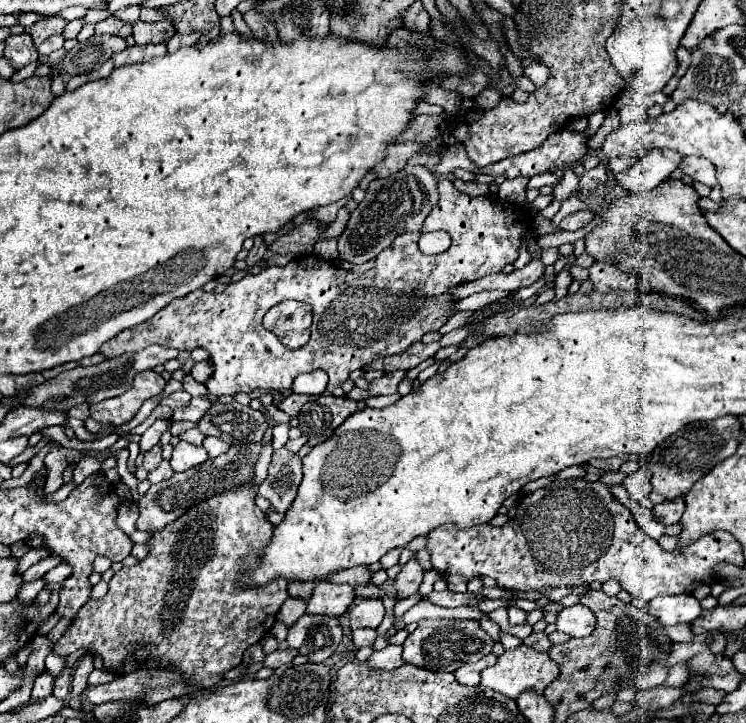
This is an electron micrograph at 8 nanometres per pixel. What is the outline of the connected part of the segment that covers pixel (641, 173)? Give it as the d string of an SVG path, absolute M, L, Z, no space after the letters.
M654 149L640 157L626 171L614 175L614 183L628 193L646 193L666 181L674 169L678 169L682 155L670 149Z

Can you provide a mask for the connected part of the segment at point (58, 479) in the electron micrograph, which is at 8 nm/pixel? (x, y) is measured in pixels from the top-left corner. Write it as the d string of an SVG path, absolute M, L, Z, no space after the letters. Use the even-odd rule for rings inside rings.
M55 442L56 447L48 452L44 458L44 465L48 469L48 480L45 484L46 495L56 492L63 485L62 474L68 461L76 463L81 460L81 453L74 449L67 449Z

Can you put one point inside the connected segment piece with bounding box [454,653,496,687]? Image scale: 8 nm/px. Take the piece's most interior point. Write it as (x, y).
(467, 674)

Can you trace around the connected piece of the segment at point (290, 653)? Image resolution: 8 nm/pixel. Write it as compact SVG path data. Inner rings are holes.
M286 649L286 651L274 651L274 653L266 655L264 665L266 665L266 667L270 667L270 669L276 669L276 667L282 667L282 665L290 663L290 661L292 661L296 655L298 655L298 651L294 651L294 649Z

